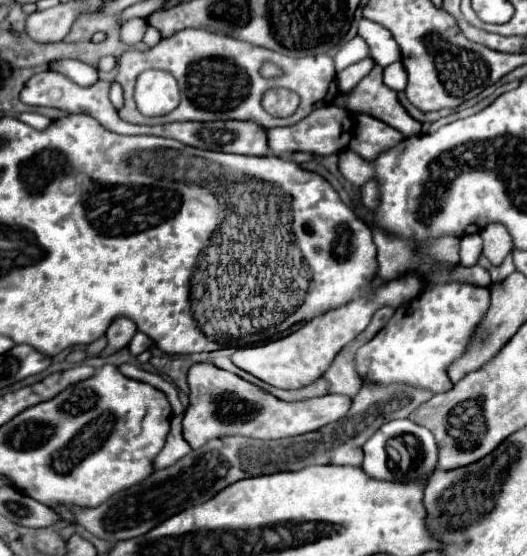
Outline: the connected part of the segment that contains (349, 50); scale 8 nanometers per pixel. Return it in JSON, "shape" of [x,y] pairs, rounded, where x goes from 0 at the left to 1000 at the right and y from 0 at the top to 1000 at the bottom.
{"shape":[[[677,63],[677,67],[670,67],[666,74],[658,74],[639,92],[639,99],[636,99],[636,121],[639,121],[639,128],[647,128],[647,124],[655,124],[655,121],[662,121],[662,117],[693,106],[696,99],[700,99],[696,77]]]}

